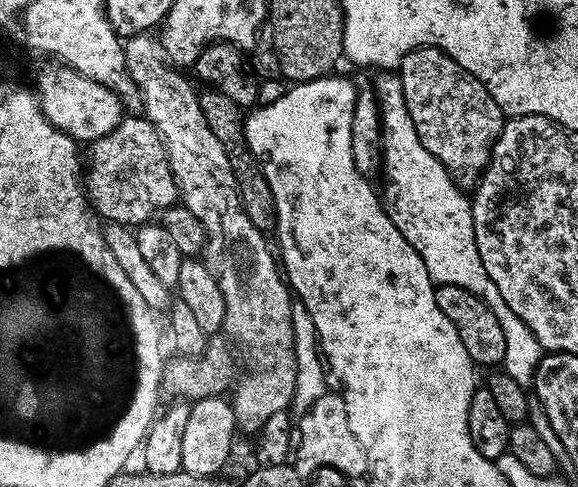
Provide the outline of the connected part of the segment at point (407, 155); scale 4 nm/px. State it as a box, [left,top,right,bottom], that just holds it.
[380,121,544,388]

